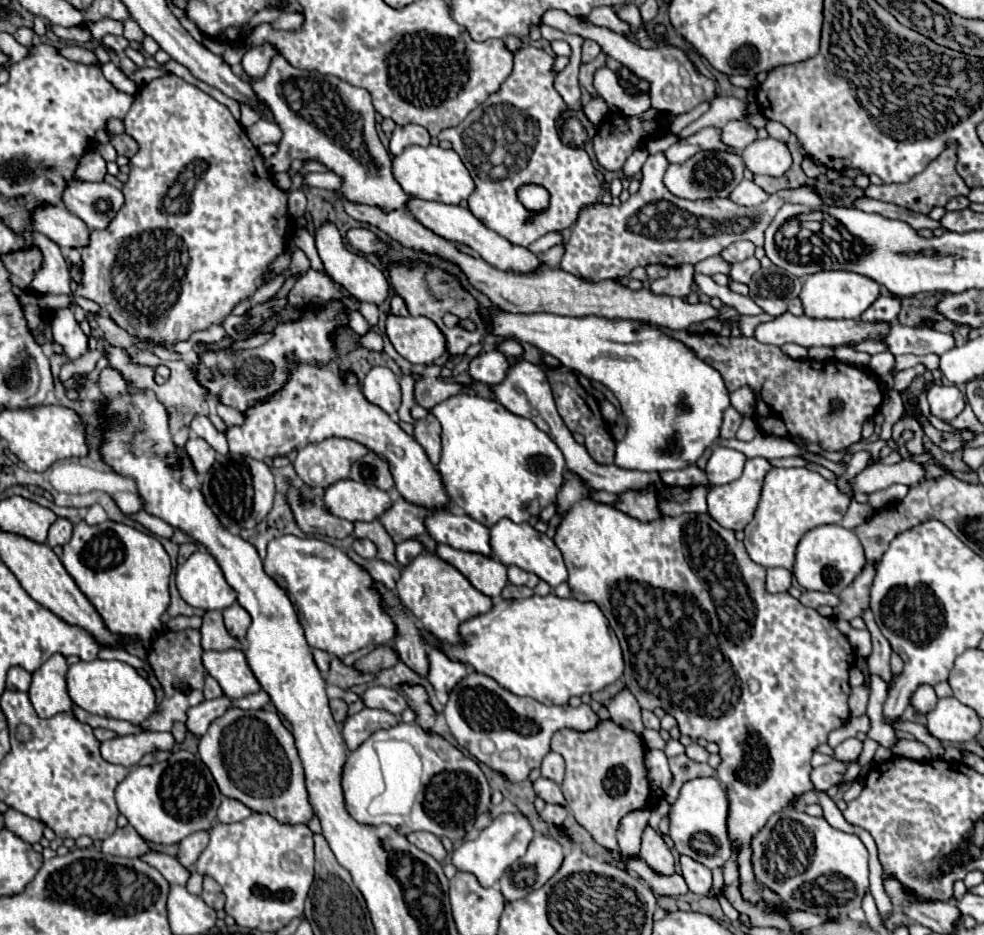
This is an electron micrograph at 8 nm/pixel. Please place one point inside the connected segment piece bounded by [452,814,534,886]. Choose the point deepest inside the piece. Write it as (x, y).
(506, 839)

